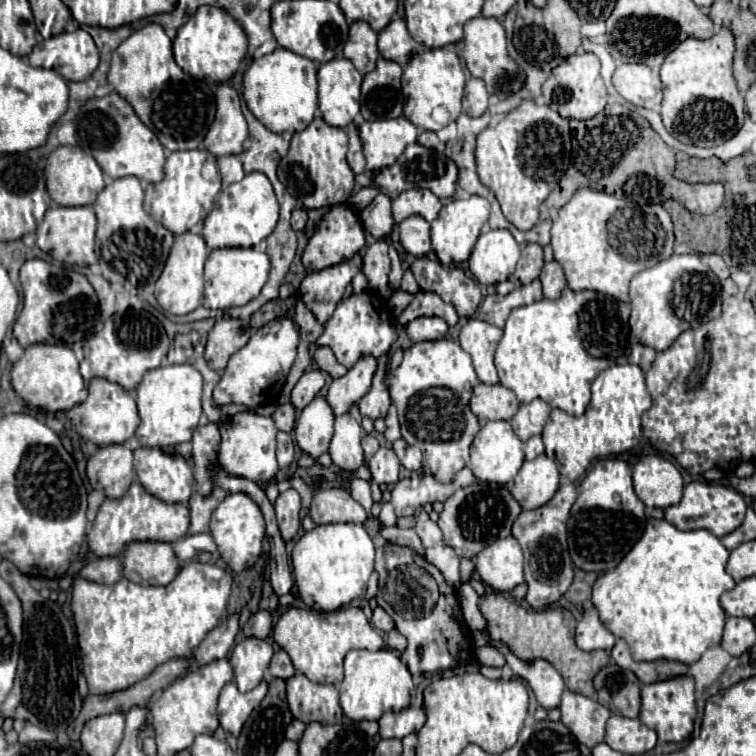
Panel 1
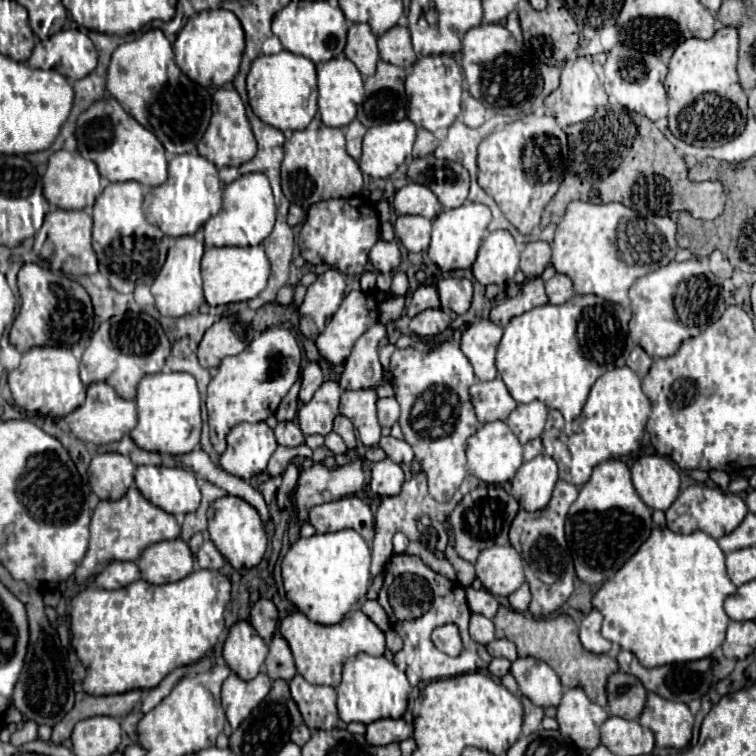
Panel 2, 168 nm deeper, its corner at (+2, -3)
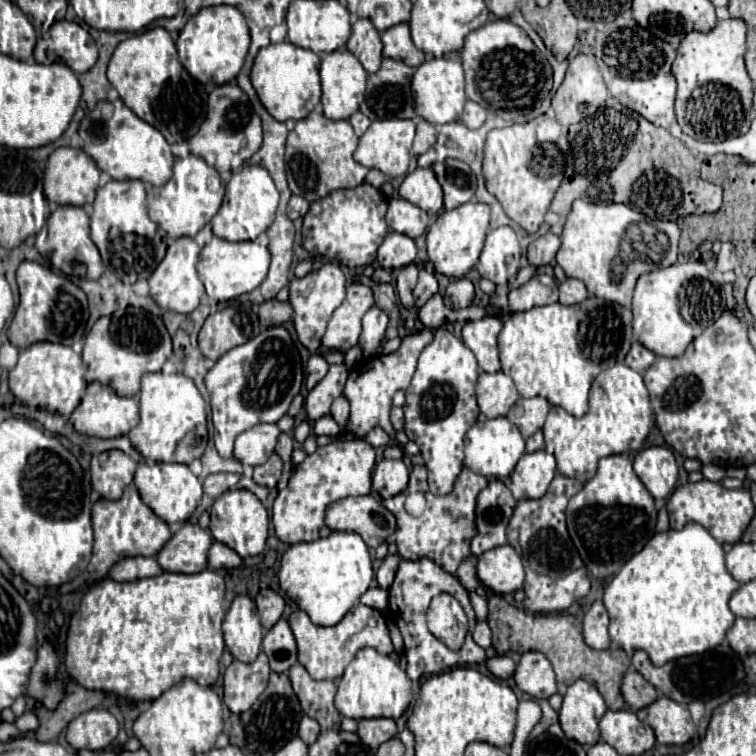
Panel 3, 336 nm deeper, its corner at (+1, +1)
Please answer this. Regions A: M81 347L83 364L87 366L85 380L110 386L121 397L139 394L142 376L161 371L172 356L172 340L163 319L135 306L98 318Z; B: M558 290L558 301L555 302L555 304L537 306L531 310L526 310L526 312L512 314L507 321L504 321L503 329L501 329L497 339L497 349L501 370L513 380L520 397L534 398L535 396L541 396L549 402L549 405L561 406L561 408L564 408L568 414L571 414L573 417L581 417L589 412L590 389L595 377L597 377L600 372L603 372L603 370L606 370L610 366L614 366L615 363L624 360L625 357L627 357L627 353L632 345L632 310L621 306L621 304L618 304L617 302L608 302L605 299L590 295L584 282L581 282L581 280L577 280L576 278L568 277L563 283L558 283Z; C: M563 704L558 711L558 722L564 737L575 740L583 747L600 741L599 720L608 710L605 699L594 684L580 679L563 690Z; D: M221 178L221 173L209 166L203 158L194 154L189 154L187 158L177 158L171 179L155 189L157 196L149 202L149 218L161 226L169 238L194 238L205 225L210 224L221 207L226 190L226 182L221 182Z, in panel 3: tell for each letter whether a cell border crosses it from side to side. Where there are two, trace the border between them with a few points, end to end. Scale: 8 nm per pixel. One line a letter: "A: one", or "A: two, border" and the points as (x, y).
A: one
B: two, border (590, 295), (580, 303), (563, 304), (557, 301)
C: one
D: one

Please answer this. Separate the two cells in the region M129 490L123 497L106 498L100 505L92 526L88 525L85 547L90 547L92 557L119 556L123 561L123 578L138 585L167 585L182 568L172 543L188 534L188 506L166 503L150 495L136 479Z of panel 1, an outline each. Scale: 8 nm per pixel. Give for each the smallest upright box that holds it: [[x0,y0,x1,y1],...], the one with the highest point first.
[[85,479,190,557],[119,541,182,586]]

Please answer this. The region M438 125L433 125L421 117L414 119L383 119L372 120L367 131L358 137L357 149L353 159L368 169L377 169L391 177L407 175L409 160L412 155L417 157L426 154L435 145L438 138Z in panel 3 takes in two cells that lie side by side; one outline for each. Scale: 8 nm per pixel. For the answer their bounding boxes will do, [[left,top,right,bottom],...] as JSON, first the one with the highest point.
[[410,117,438,157],[353,119,416,177]]

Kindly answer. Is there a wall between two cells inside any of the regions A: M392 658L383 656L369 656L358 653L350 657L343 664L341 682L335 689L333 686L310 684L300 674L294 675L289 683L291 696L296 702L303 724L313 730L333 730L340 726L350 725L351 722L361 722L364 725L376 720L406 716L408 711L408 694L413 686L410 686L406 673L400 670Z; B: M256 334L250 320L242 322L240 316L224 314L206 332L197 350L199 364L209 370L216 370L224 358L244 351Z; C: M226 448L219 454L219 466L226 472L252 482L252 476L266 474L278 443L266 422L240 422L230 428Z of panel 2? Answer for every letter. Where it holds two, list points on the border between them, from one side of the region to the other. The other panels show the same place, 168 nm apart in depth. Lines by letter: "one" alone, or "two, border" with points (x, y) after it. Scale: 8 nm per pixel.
A: two, border (335, 689), (337, 714), (341, 721)
B: one
C: one

